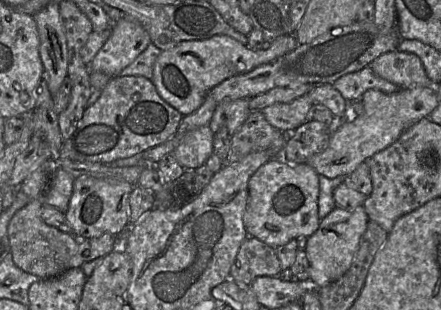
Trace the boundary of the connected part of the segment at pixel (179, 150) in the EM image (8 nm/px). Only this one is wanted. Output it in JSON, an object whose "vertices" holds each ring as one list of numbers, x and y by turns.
{"vertices":[[209,125,189,131,180,137,173,156,186,170,195,170,214,153,214,136]]}

